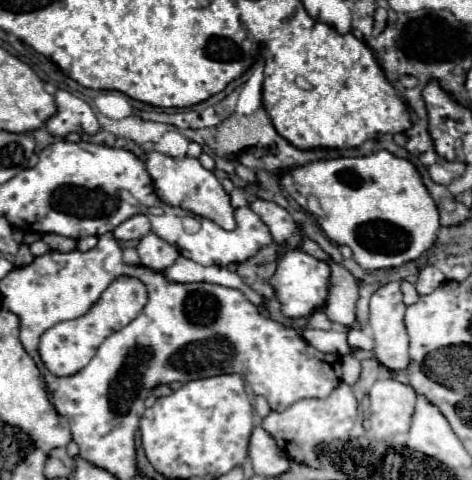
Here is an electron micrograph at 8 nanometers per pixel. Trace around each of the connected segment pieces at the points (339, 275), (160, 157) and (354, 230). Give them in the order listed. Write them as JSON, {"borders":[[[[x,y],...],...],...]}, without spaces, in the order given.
{"borders":[[[[336,262],[328,264],[332,268],[332,276],[330,276],[330,294],[324,312],[332,324],[350,330],[352,324],[356,322],[356,302],[360,296],[358,286],[354,276],[344,266]]],[[[150,150],[146,156],[146,170],[152,178],[154,184],[154,194],[168,206],[178,206],[184,208],[196,216],[210,218],[216,224],[220,224],[226,230],[236,228],[234,220],[234,208],[230,206],[230,198],[224,192],[220,180],[214,176],[214,172],[206,170],[196,158],[184,156],[182,160],[172,158],[168,154],[162,154],[158,150]]],[[[386,150],[360,158],[332,158],[308,162],[304,166],[294,166],[290,170],[280,172],[278,182],[308,212],[314,212],[310,202],[316,198],[316,208],[320,210],[316,210],[314,214],[318,216],[324,234],[336,244],[350,246],[354,252],[354,260],[364,270],[402,266],[410,260],[416,260],[424,250],[432,248],[432,244],[436,242],[436,234],[440,230],[438,210],[428,190],[424,188],[420,174],[408,160],[396,158]]]]}

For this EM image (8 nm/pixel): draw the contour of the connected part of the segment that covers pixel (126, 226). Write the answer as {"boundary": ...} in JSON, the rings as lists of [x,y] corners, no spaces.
{"boundary":[[[134,214],[126,222],[122,222],[112,234],[116,240],[140,240],[150,232],[152,232],[150,220],[144,214]]]}

